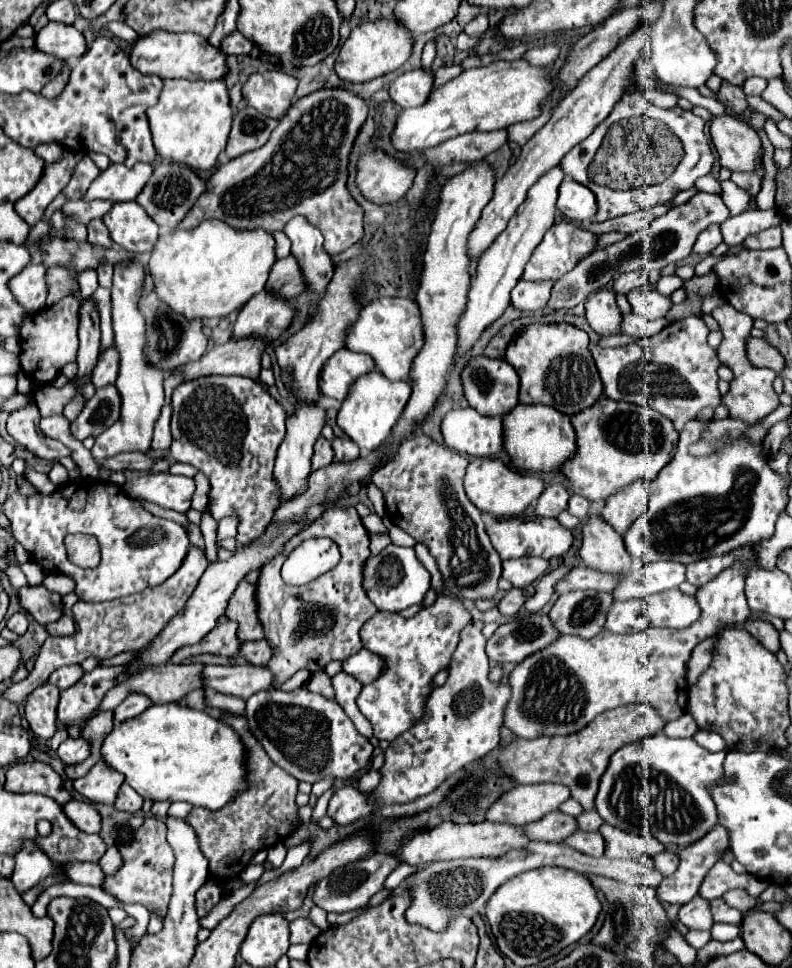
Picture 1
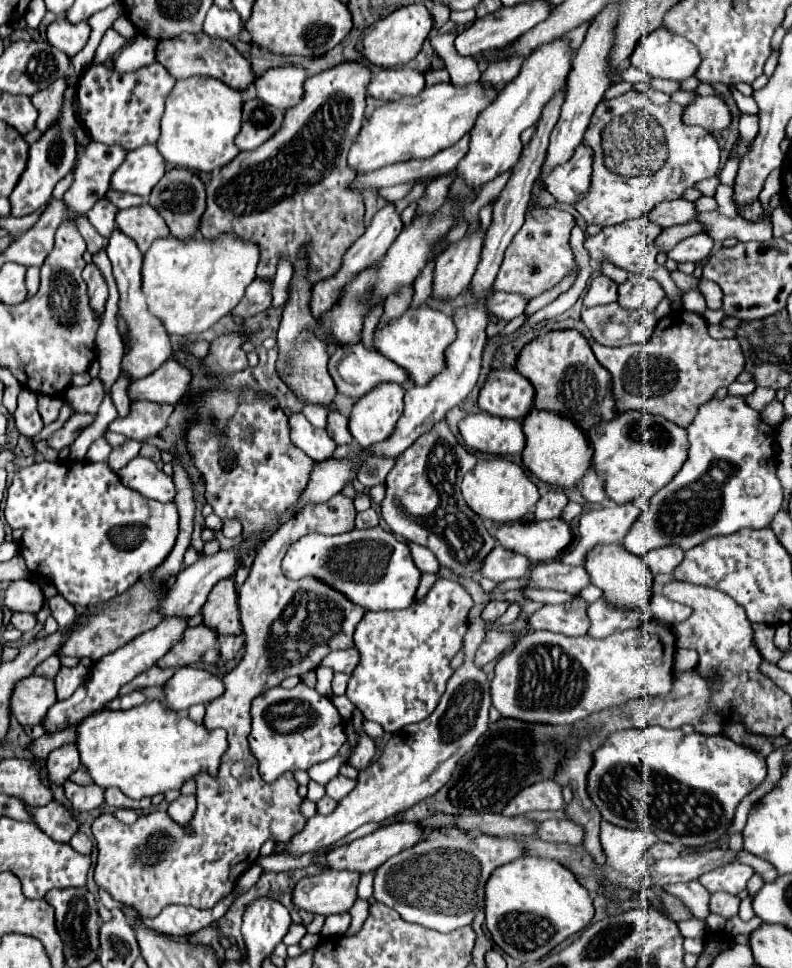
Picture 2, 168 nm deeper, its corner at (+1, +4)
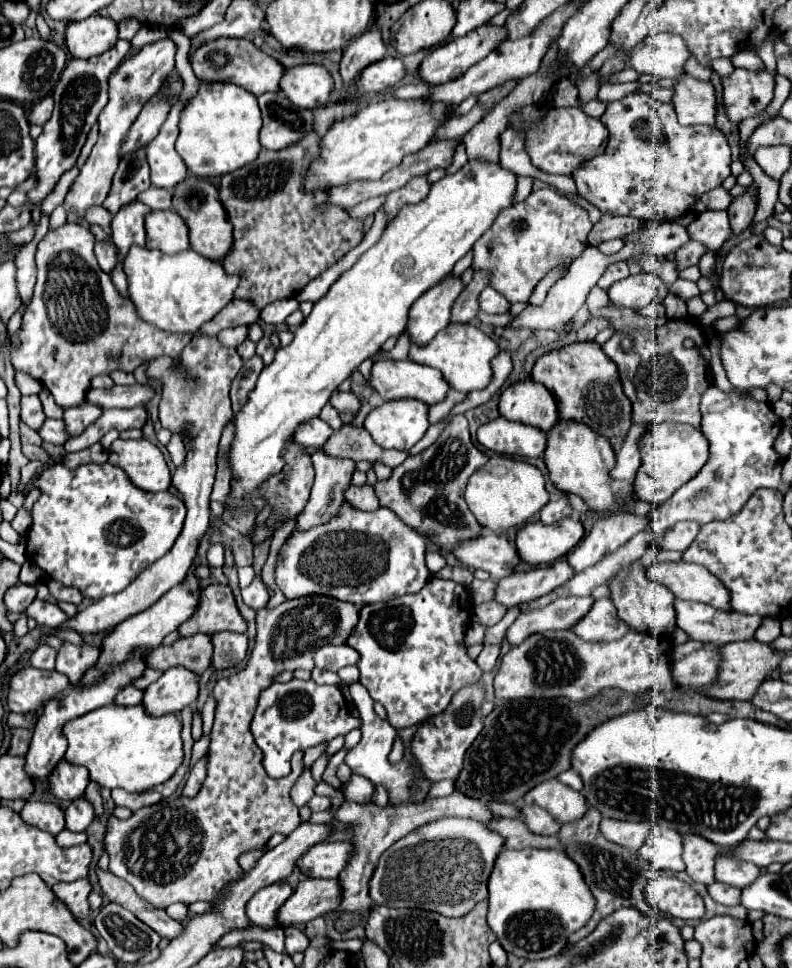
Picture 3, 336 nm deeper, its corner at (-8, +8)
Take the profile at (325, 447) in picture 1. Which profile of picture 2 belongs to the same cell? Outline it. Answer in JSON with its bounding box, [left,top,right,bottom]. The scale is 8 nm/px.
[290,412,336,462]

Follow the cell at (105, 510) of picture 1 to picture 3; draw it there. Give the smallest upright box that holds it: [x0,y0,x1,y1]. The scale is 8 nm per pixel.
[27,462,185,600]

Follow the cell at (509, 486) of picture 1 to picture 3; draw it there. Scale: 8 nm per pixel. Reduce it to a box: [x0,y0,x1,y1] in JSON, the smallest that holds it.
[465,456,549,532]

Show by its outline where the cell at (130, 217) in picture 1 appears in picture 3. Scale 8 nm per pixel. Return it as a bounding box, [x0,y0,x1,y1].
[145,212,189,254]

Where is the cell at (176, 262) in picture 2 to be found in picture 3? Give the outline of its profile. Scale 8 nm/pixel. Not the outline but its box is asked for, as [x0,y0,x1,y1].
[123,246,239,332]

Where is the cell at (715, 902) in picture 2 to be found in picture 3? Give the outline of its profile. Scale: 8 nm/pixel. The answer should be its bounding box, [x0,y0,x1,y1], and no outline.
[707,882,741,906]

